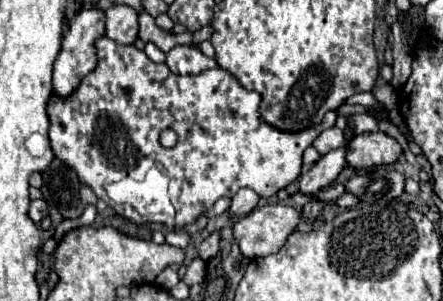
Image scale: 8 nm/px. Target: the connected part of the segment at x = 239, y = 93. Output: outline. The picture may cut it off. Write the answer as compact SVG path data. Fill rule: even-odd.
M107 36L97 40L97 50L97 68L81 80L75 92L71 92L67 98L51 94L47 102L49 140L55 156L71 166L83 184L91 186L93 192L117 214L135 224L145 224L149 220L133 206L121 202L121 194L125 194L125 184L129 184L129 178L143 180L153 166L169 176L171 202L175 206L173 222L175 226L185 226L197 220L219 198L233 198L239 188L251 188L259 196L273 196L281 188L289 186L301 174L301 154L305 148L311 146L319 132L335 126L337 120L337 112L331 110L325 114L321 124L309 130L297 134L279 132L259 120L261 96L241 88L241 84L227 70L213 68L197 76L179 76L173 74L167 64L151 62L147 54L137 50L133 44L123 46L109 40ZM165 128L175 130L179 136L177 146L171 150L165 150L159 144L159 132Z

